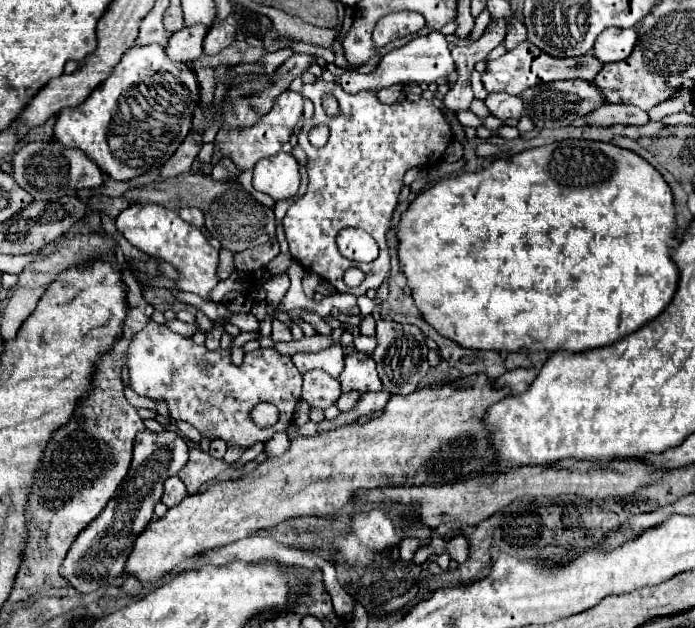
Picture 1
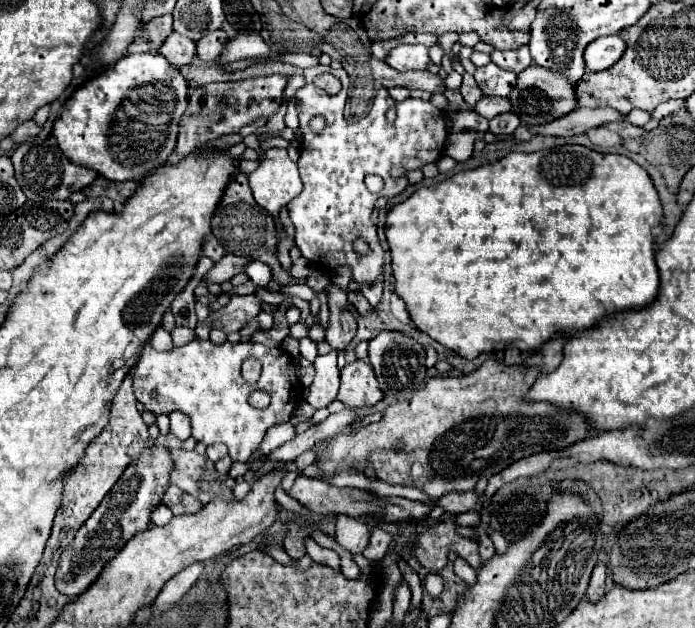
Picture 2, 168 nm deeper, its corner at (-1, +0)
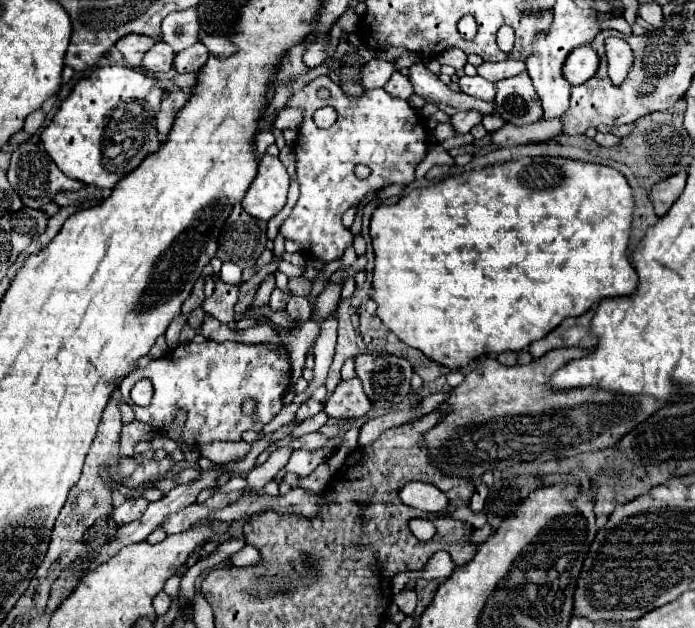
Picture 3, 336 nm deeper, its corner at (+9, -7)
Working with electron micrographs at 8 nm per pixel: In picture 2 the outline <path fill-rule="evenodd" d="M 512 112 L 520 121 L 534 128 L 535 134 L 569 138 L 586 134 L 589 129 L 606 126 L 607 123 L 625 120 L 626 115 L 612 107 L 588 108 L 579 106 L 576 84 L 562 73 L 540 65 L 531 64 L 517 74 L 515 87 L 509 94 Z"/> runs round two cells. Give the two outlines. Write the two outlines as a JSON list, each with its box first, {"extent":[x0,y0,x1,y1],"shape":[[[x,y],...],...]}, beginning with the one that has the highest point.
[{"extent":[509,64,579,128],"shape":[[[536,64],[529,65],[527,69],[517,74],[517,81],[509,94],[509,100],[512,112],[523,124],[531,128],[562,119],[579,106],[576,84],[569,81],[569,78],[562,73]]]},{"extent":[534,106,626,138],"shape":[[[577,106],[574,112],[562,119],[534,127],[534,133],[544,136],[569,138],[586,134],[589,129],[606,126],[607,123],[625,120],[626,115],[612,107],[588,108]]]}]

